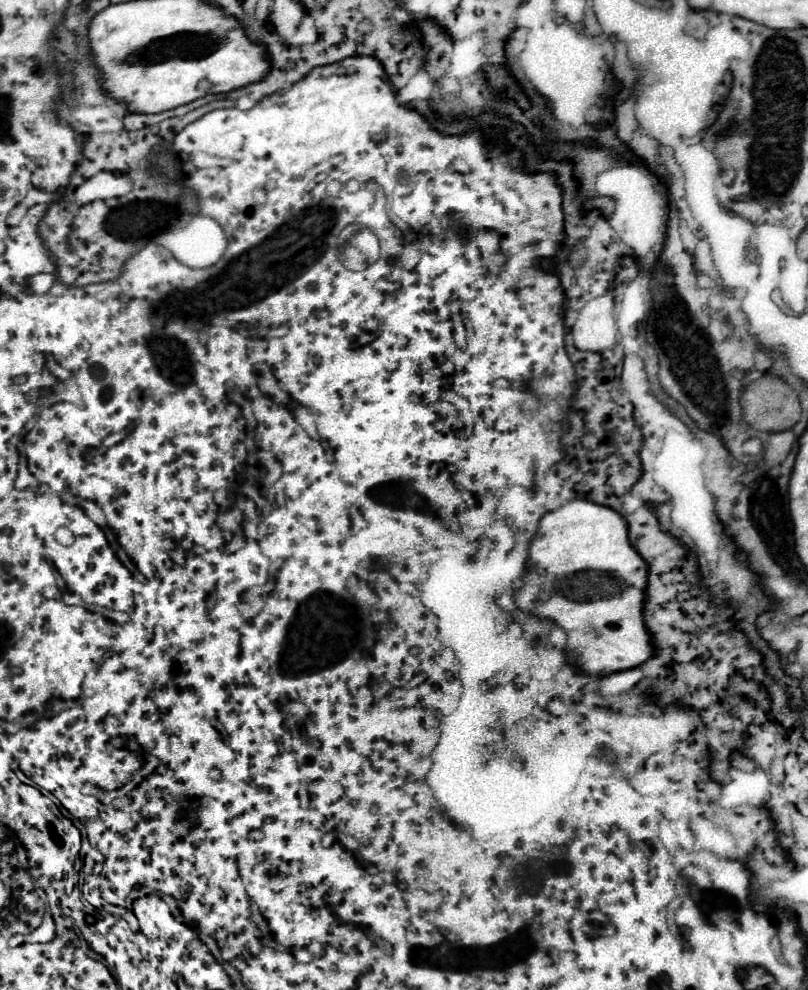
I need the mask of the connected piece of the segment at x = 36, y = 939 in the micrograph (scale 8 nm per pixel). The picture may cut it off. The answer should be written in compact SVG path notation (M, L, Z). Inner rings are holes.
M49 909L46 910L42 924L33 932L22 935L14 934L8 940L10 948L22 946L22 944L48 943L55 937L56 926Z

